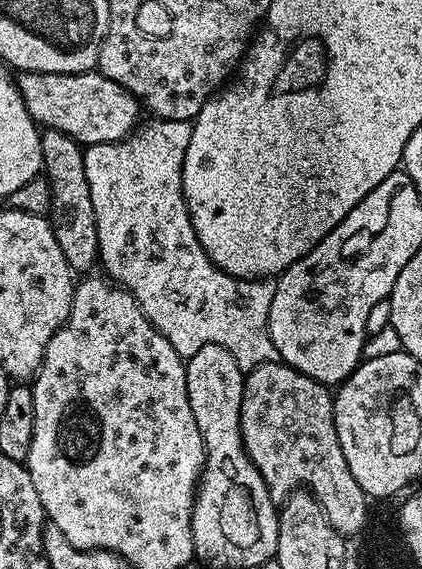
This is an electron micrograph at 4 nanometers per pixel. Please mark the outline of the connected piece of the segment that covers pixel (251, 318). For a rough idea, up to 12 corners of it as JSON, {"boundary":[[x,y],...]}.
{"boundary":[[192,123],[85,150],[99,266],[188,360],[277,362],[275,282],[218,269]]}

